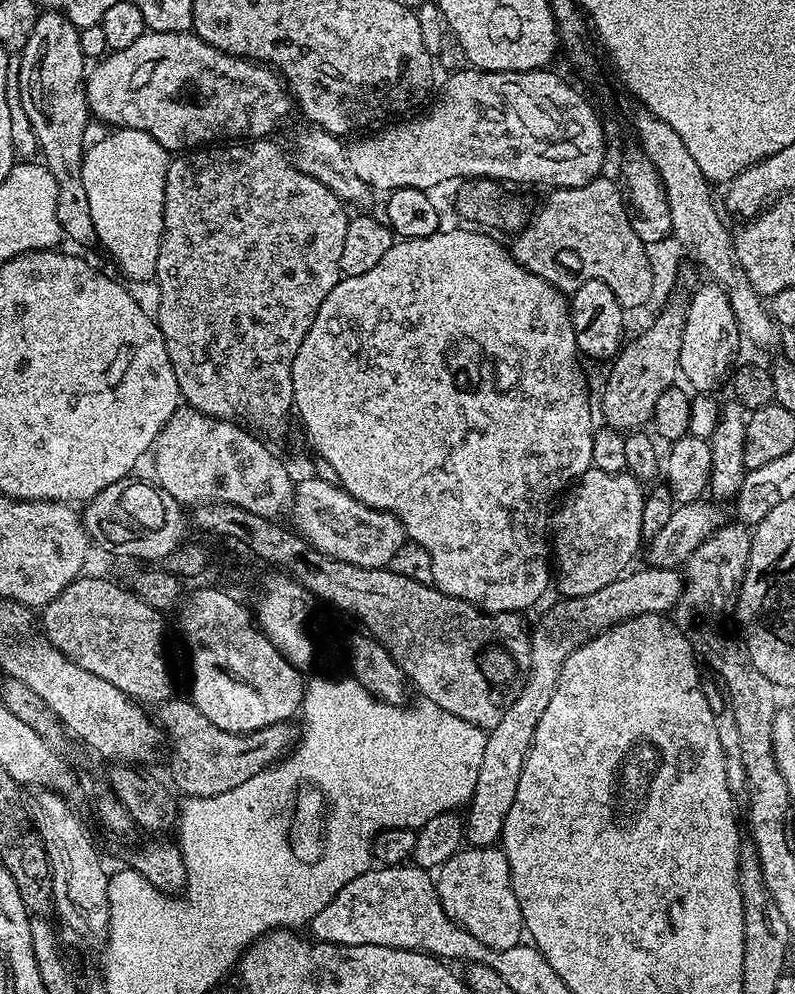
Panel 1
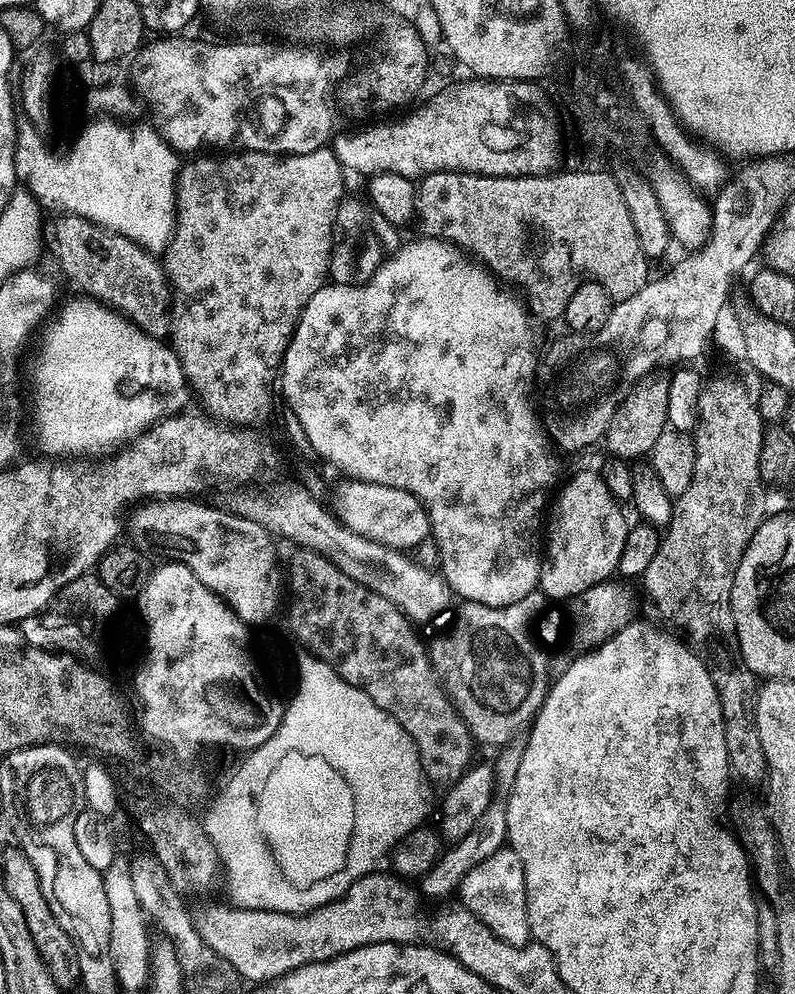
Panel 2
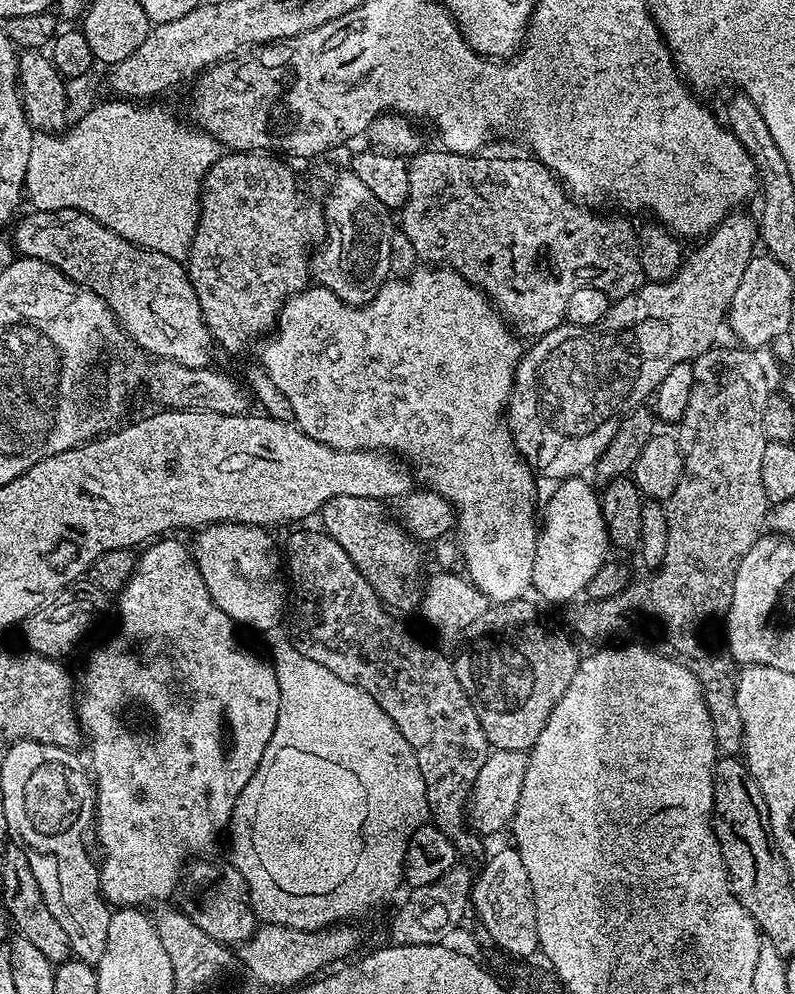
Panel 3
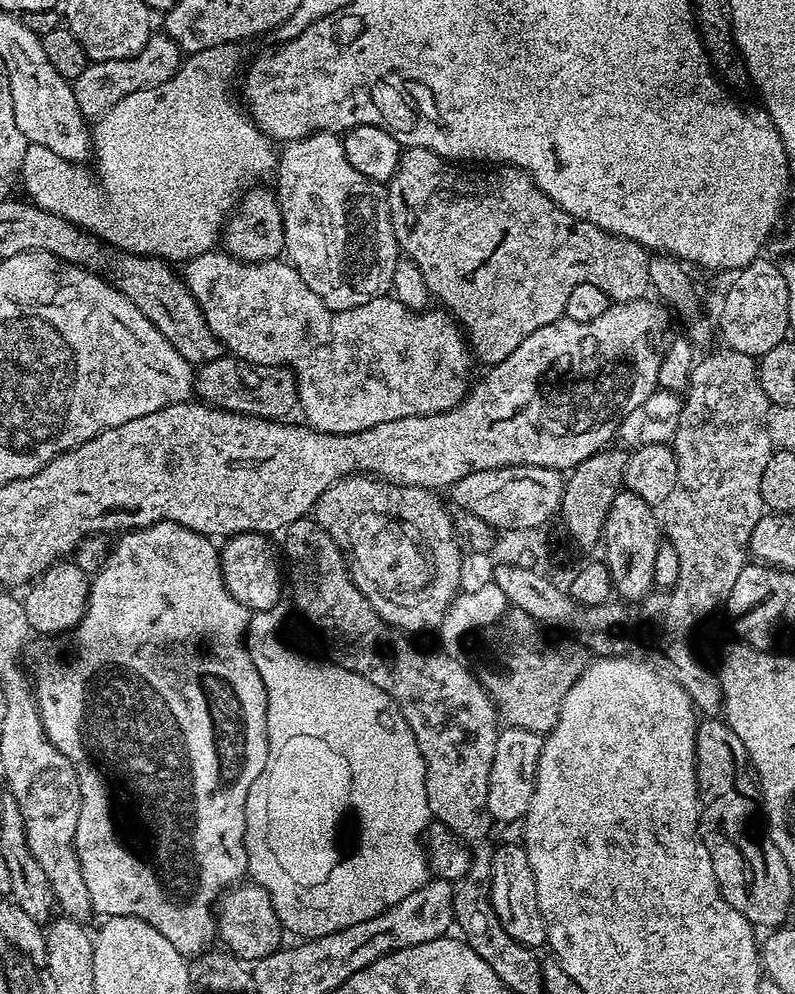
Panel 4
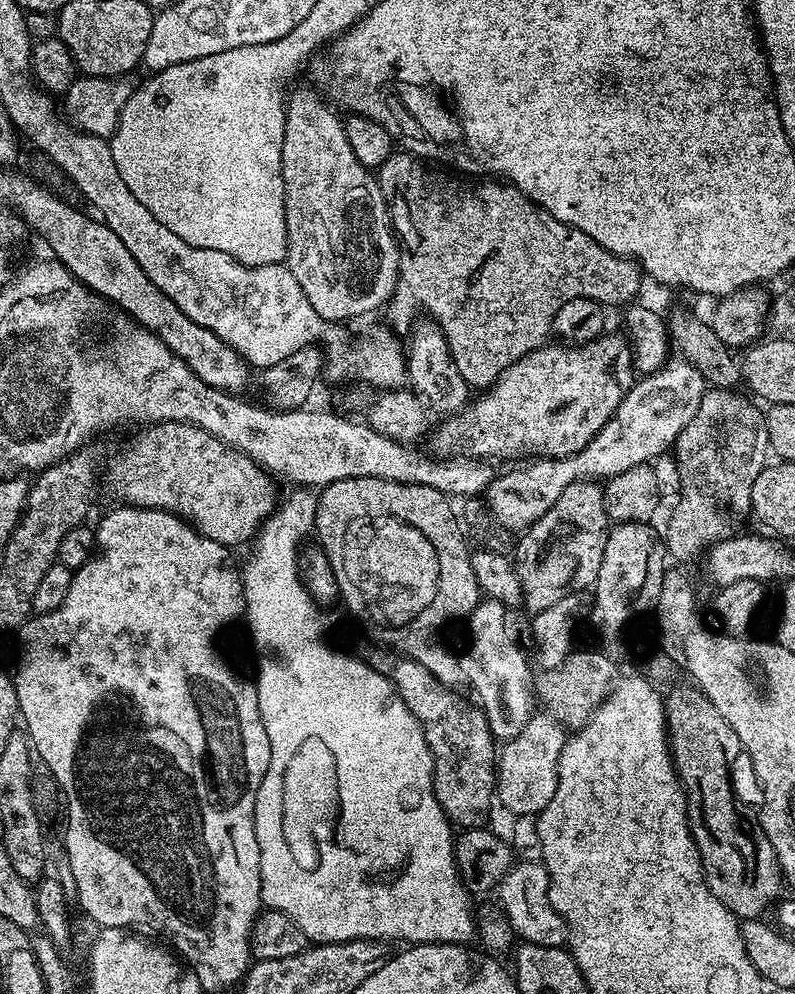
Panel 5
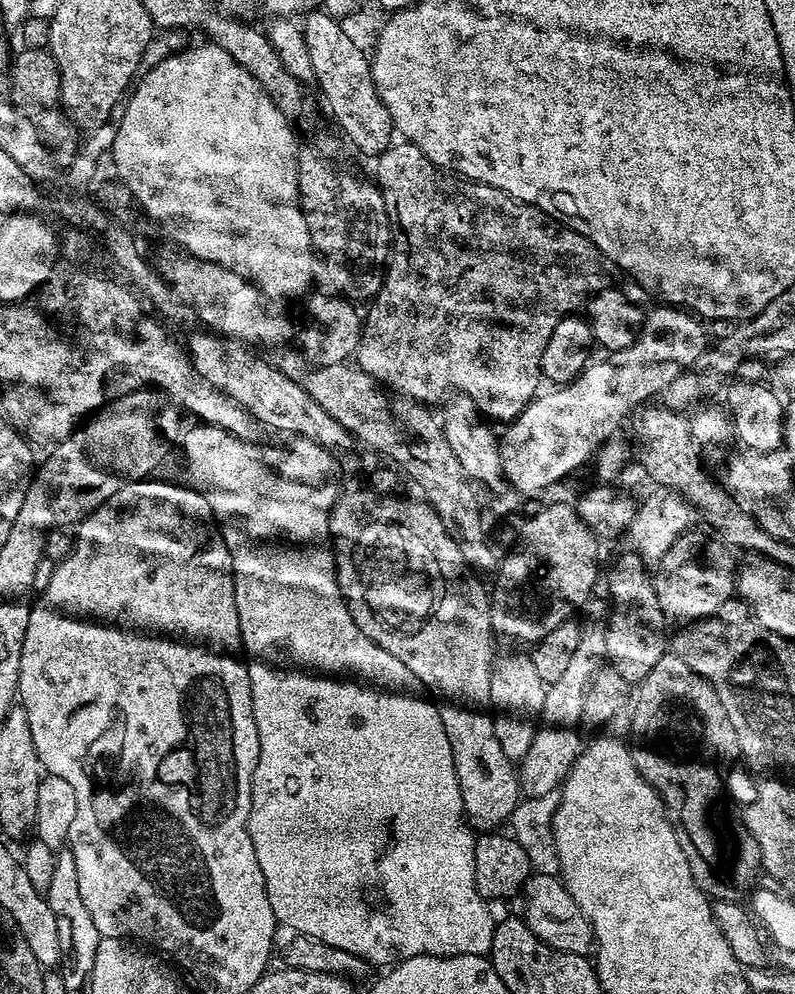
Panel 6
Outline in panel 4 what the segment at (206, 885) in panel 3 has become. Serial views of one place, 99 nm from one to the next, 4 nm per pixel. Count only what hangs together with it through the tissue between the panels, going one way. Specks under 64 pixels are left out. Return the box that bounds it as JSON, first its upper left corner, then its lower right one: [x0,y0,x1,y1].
[217,882,284,964]

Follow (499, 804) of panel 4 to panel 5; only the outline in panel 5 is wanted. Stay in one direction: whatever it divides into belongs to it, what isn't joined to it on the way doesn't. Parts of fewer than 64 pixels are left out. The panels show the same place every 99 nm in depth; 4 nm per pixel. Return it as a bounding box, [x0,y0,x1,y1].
[495,715,566,818]

